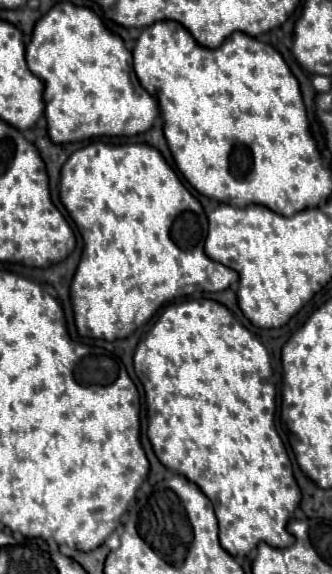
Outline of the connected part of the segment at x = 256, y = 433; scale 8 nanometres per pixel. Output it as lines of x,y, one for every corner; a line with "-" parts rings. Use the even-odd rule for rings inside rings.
185,300
181,304
171,304
165,308
165,312
159,316
159,320
153,324
151,332
147,334
147,338
137,344
133,364
135,364
135,374
139,376
139,380
145,388
145,396
147,396
147,416
149,416
147,436
153,446
153,452
165,468
169,468
169,470
185,476
189,482
197,484
201,488
201,492
211,500
211,504
215,508
215,516
219,520
219,542
221,542
223,550
227,550
231,556
237,558
237,556
245,556
259,542
267,542
273,548
289,548
295,542
295,538
291,538
291,534
285,530
285,526
301,500
301,492
293,478
293,468
291,468
287,450
285,450
279,434
275,432
275,422
273,422
275,420
275,386
269,382
271,358
269,358
265,346
247,328
243,328
223,304
219,304
215,300

